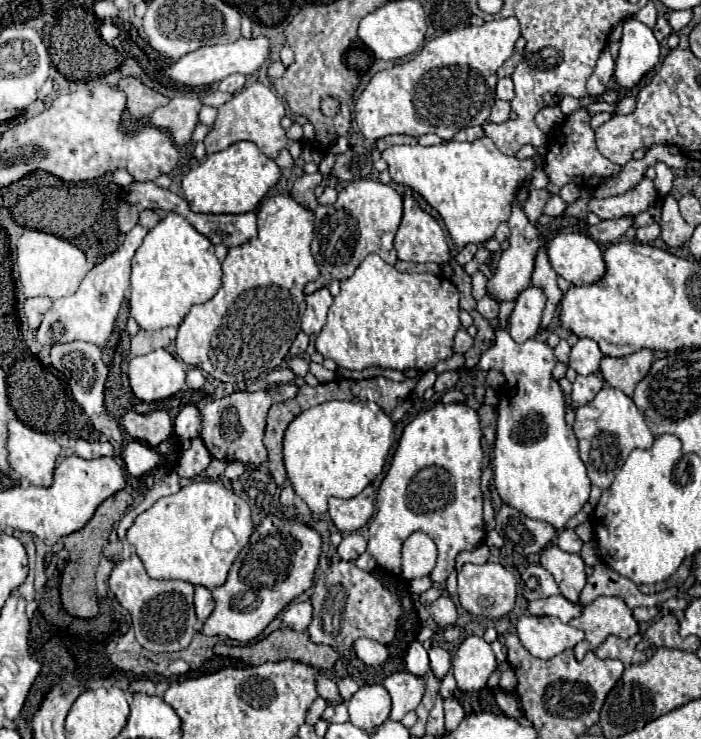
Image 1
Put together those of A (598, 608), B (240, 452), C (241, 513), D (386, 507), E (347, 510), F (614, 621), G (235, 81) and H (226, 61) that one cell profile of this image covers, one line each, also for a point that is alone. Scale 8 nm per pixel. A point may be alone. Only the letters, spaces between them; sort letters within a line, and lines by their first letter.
A F
B
C
D
E
G
H

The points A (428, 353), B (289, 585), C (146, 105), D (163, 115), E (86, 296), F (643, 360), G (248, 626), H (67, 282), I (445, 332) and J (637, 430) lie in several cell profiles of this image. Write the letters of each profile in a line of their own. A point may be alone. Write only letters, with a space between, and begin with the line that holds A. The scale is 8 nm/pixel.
A I
B G
C
D
E
F
H
J

